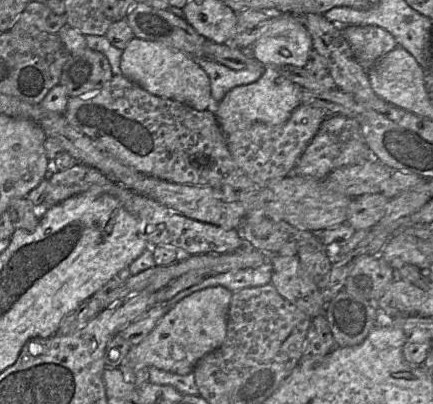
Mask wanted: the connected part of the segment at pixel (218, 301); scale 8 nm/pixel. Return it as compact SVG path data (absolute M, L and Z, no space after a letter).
M217 286L185 297L161 318L143 341L130 348L118 368L128 375L145 366L156 367L177 375L193 372L200 359L223 344L231 296L231 291Z

